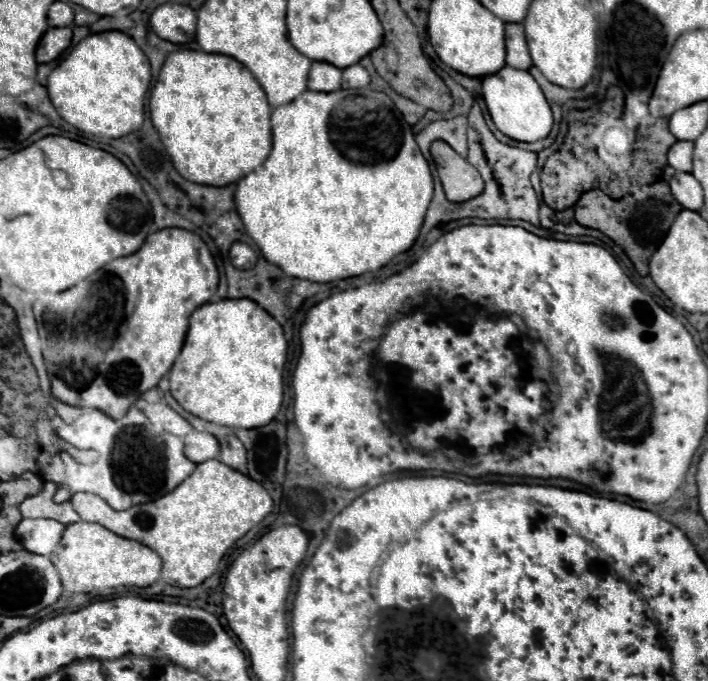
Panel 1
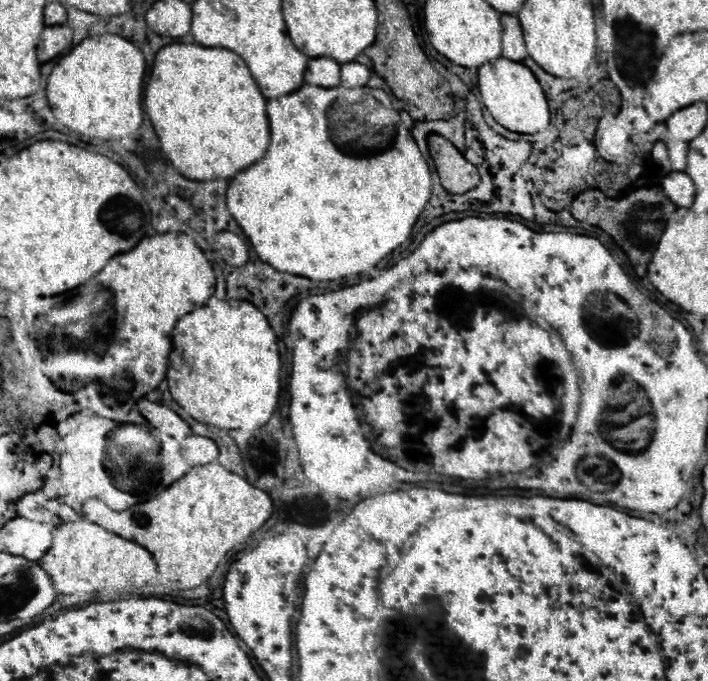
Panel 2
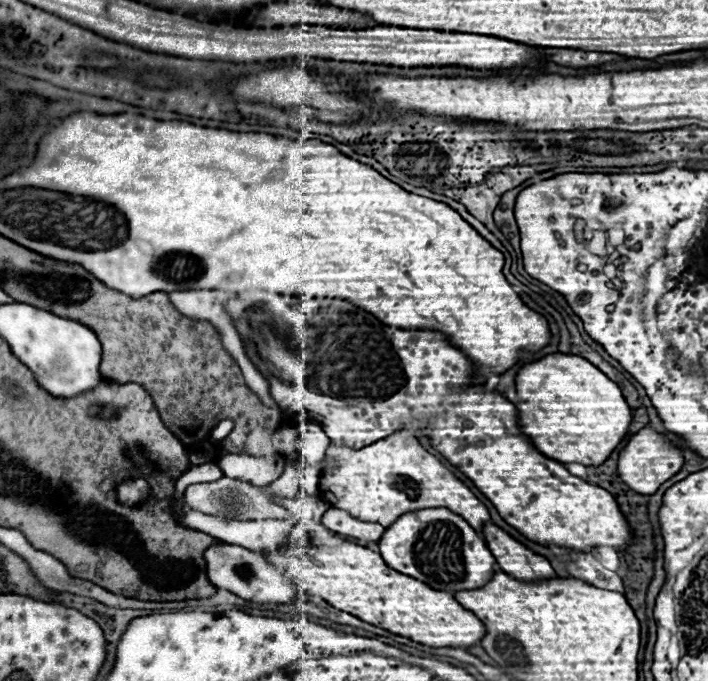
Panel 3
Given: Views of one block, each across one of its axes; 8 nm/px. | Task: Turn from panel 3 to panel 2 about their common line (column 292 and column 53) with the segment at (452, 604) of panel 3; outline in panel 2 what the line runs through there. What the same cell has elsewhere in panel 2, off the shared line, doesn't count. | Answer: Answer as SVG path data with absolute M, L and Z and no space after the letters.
M84 518L62 524L52 532L52 546L38 560L48 572L58 594L82 594L82 592L108 592L122 588L140 588L154 580L156 562L150 552L122 536L100 528Z

